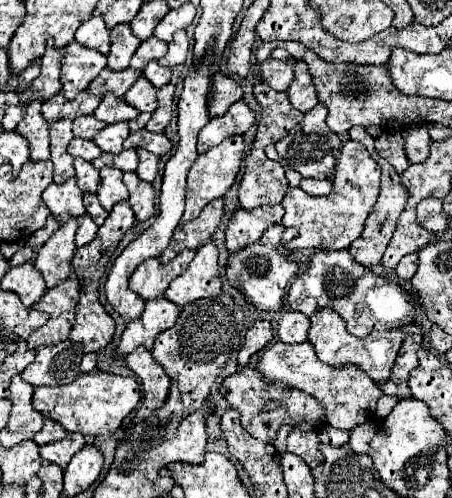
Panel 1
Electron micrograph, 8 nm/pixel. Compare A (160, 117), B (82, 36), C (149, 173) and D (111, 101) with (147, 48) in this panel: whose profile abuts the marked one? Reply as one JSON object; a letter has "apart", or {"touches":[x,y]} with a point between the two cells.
{"A":"apart","B":"apart","C":"apart","D":"apart"}

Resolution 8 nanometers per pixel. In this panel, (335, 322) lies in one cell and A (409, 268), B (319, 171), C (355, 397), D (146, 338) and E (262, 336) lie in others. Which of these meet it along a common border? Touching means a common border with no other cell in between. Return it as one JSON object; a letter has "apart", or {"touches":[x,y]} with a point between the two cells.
{"A":"apart","B":"apart","C":{"touches":[343,366]},"D":"apart","E":"apart"}

